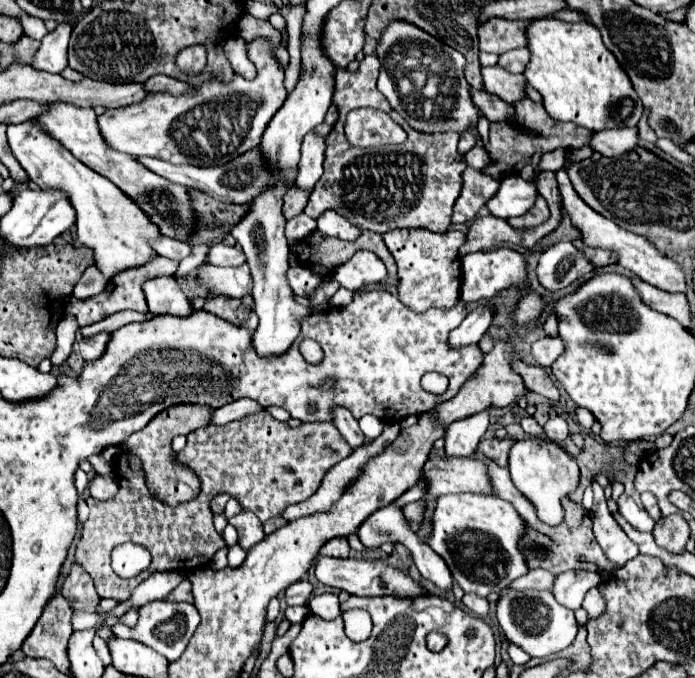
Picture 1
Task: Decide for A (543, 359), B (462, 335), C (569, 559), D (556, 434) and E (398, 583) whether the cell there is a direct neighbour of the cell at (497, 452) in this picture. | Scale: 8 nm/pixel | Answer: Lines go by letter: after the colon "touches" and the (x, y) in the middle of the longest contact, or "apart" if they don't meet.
A: apart
B: apart
C: touches (490, 459)
D: apart
E: apart

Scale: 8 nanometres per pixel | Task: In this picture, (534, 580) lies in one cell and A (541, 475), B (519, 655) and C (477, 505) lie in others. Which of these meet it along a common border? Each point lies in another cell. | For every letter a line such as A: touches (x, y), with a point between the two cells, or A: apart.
A: apart
B: apart
C: touches (517, 578)

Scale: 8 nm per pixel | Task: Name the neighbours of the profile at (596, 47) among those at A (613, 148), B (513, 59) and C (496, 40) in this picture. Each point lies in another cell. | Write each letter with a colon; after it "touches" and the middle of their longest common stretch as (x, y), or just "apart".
A: touches (614, 128)
B: touches (528, 58)
C: touches (525, 34)

